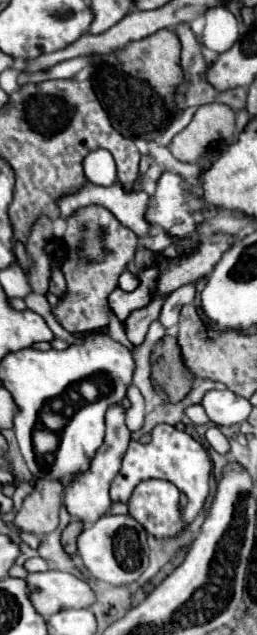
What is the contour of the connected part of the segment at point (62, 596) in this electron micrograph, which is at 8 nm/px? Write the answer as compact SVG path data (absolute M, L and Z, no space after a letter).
M47 570L33 572L25 580L31 590L39 590L31 592L31 600L37 612L45 618L65 608L89 608L95 604L95 592L91 590L89 582L73 574Z

